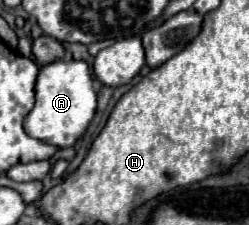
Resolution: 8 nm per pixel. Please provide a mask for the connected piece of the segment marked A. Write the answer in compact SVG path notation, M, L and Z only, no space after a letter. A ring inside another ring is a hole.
M82 59L52 61L44 65L36 77L36 103L24 121L24 129L30 137L46 141L58 147L70 147L88 129L96 113L96 91L90 67Z

